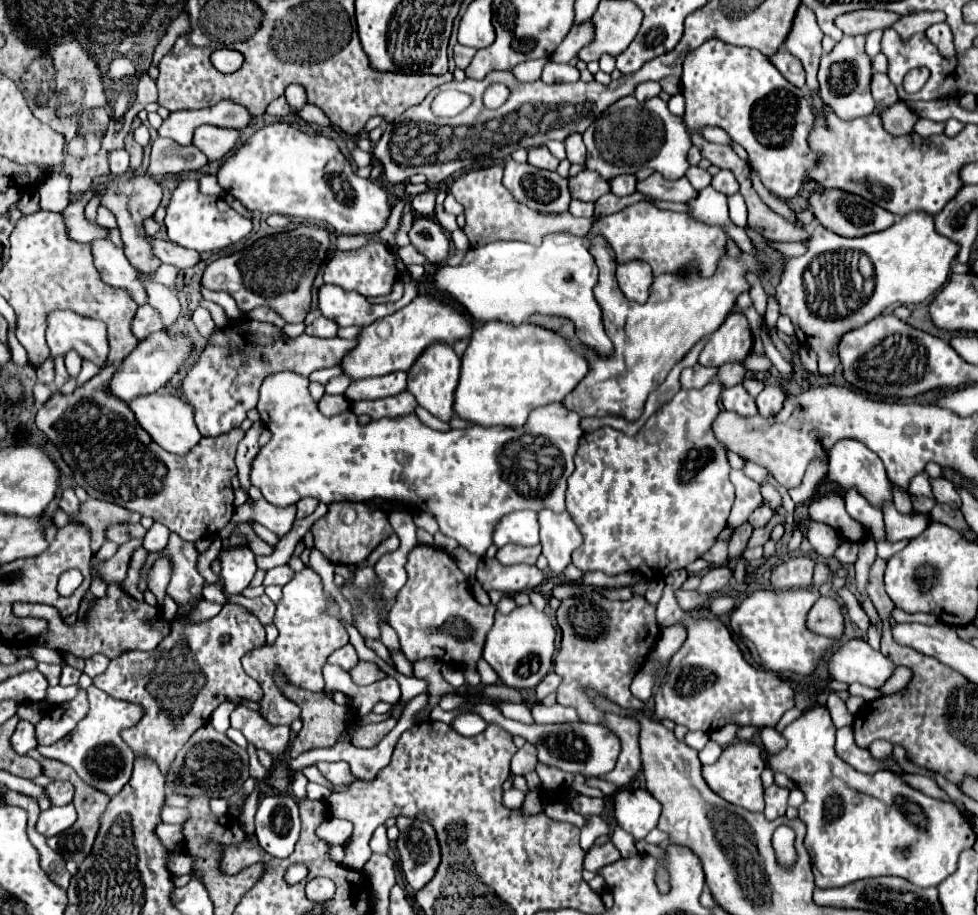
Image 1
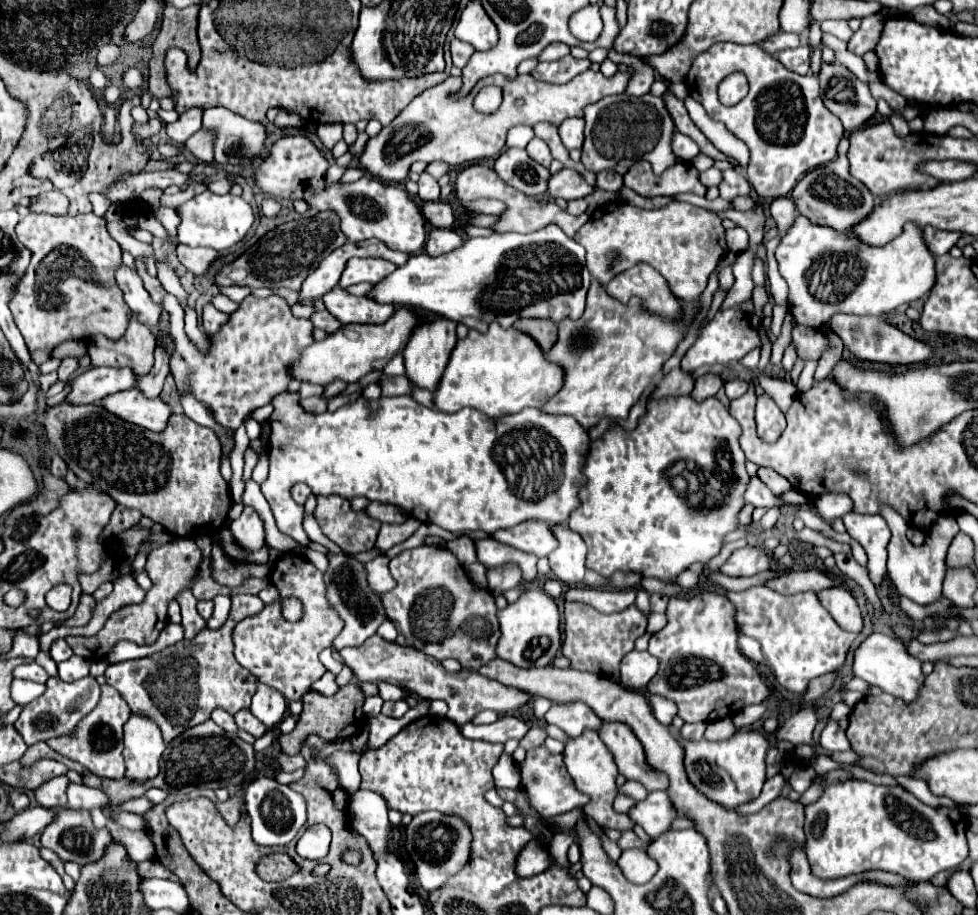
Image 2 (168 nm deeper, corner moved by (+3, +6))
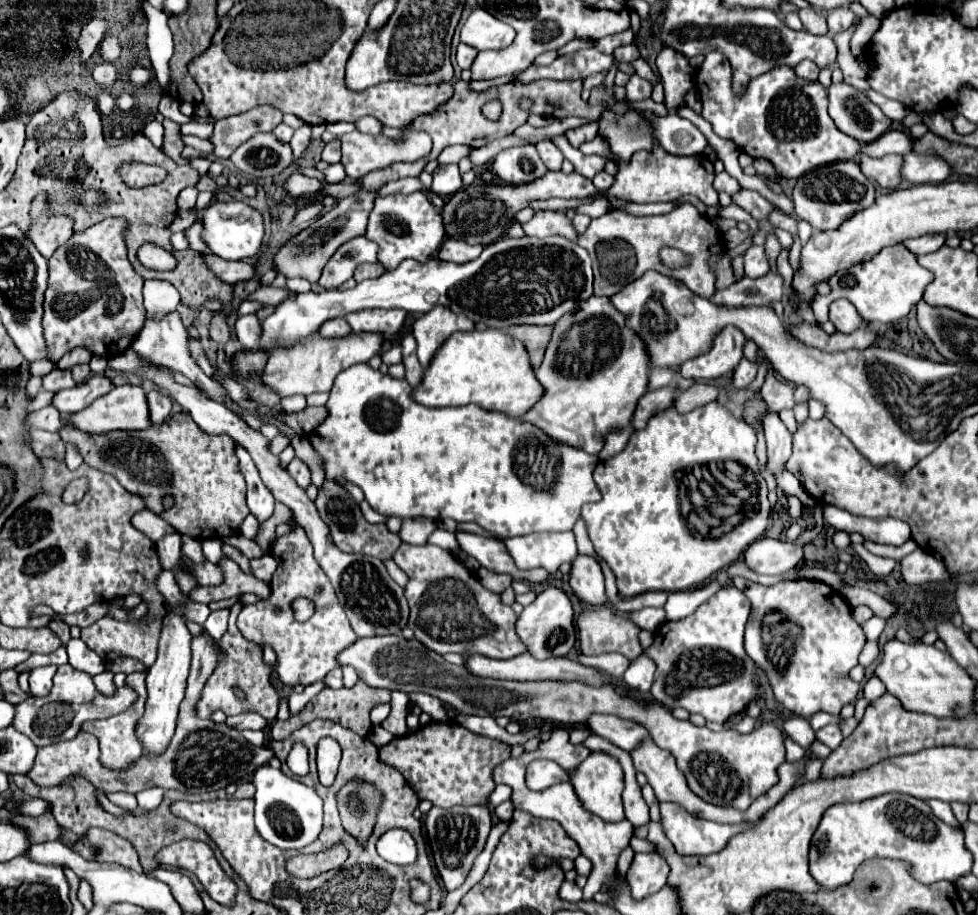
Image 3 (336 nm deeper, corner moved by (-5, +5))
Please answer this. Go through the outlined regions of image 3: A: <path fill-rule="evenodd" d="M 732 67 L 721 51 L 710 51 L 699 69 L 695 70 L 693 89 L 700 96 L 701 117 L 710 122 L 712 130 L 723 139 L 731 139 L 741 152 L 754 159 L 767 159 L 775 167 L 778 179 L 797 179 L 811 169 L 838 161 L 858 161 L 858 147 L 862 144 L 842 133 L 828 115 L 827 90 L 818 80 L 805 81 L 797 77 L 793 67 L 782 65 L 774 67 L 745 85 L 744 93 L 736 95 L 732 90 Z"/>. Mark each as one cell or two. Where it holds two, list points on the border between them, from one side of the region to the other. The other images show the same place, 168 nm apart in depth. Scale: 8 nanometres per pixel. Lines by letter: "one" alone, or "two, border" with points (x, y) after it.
A: one

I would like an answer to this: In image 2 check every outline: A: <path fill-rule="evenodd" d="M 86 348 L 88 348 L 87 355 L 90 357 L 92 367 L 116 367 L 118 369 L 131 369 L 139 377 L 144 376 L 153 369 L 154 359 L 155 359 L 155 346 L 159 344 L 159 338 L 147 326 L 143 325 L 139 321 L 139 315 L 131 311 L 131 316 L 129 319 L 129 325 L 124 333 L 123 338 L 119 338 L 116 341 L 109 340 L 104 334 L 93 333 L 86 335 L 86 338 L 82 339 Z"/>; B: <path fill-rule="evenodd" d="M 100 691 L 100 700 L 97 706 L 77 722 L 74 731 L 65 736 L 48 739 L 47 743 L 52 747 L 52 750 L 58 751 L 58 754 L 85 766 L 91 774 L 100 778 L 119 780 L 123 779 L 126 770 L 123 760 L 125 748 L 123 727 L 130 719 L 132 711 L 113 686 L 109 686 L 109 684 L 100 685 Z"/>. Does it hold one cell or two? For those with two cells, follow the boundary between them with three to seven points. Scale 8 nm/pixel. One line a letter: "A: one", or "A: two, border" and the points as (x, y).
A: one
B: one

